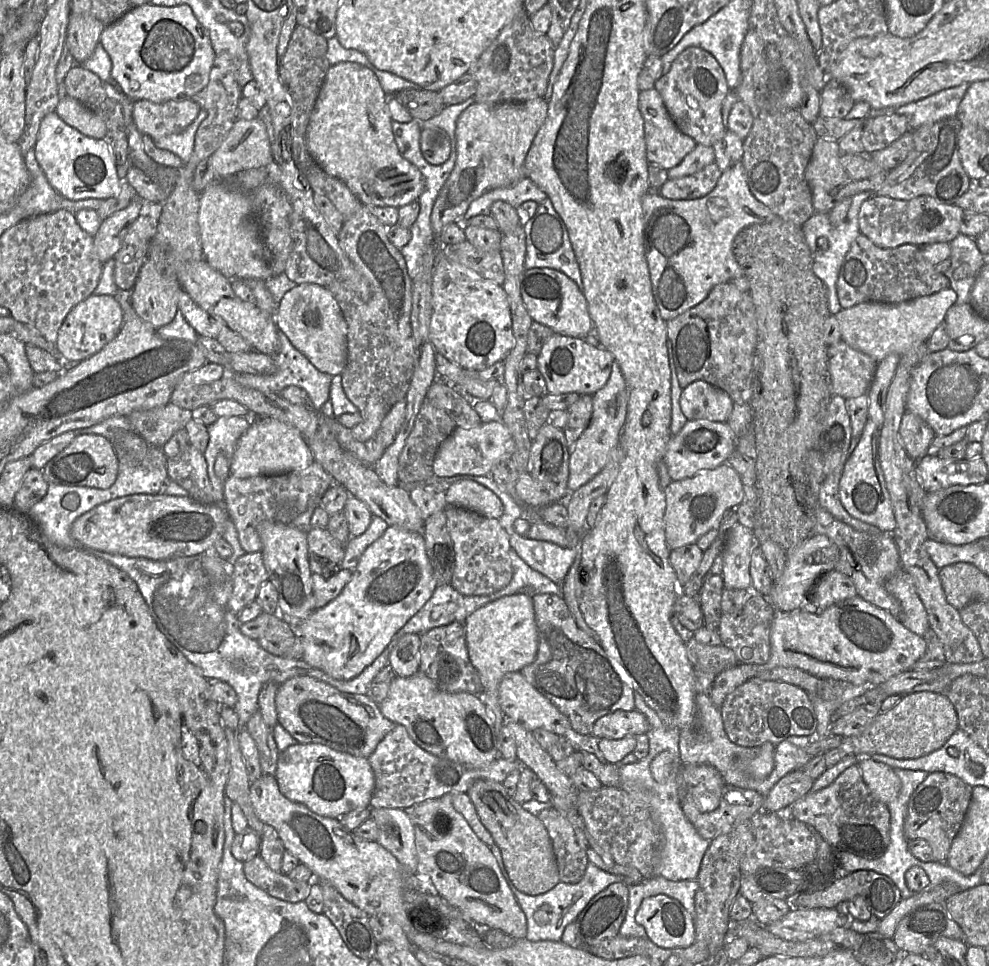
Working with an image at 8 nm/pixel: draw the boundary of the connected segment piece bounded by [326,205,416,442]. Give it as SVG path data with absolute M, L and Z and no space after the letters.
M363 205L351 218L344 221L338 240L356 270L367 280L370 289L369 299L362 300L344 282L334 281L326 287L339 304L348 326L347 362L340 375L346 396L362 416L362 421L351 428L351 432L355 439L366 442L375 436L392 406L406 399L414 372L416 354L411 327L413 281L408 274L403 255L387 237L387 227L370 212L369 207Z

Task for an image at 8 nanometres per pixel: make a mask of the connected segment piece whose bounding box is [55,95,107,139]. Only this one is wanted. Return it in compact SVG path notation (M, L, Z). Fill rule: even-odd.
M66 95L59 100L55 112L81 134L94 139L106 139L107 127L103 119L78 100Z

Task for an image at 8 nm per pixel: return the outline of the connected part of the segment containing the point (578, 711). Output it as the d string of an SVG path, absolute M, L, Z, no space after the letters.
M534 594L532 600L538 629L538 651L534 662L520 671L527 682L569 719L573 731L579 735L591 735L595 722L607 714L635 710L635 691L621 678L601 645L578 627L562 595Z

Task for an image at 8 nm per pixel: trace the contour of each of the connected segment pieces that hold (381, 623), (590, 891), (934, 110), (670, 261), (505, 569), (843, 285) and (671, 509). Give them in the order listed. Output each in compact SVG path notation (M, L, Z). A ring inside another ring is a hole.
M389 526L361 555L351 580L341 593L295 626L296 635L303 640L302 660L335 679L355 678L385 650L393 636L430 599L436 587L426 553L424 534Z
M589 862L582 879L578 883L559 882L549 891L536 896L530 896L520 892L515 888L512 881L507 882L507 884L526 916L526 939L535 942L541 940L559 941L565 927L575 921L579 913L596 894L612 883L624 881L625 879L622 876L603 871L595 864ZM542 905L548 907L548 921L545 924L538 924L534 919L534 913Z
M962 83L955 87L943 89L918 101L901 105L895 109L895 113L907 117L910 130L956 116L959 104L970 84Z
M742 161L723 171L715 188L702 198L673 200L663 197L659 191L650 190L641 202L652 294L661 317L666 322L701 303L716 285L745 276L733 253L735 237L750 225L767 223L778 217L751 193Z
M457 506L445 510L447 528L455 551L451 585L465 596L489 595L506 587L512 580L510 536L498 519Z
M859 234L842 261L837 281L837 295L842 309L864 302L897 304L934 294L948 288L949 279L926 260L920 247L904 244L896 248L880 248Z
M728 463L703 471L693 477L672 481L664 488L665 540L670 550L695 544L708 531L718 527L723 516L745 500L740 475Z

